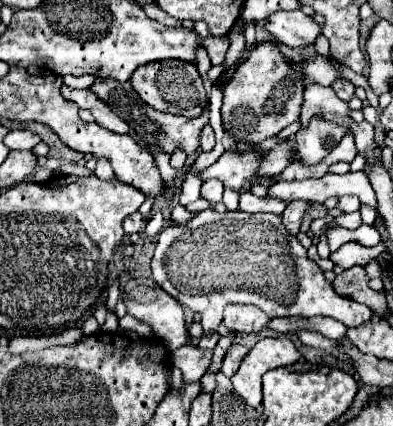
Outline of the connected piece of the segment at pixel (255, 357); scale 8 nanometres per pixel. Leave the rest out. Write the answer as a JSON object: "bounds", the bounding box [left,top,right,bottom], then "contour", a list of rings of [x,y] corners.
{"bounds":[231,337,301,407],"contour":[[[267,337],[267,339],[257,341],[257,345],[241,361],[239,371],[231,377],[235,393],[239,397],[243,397],[247,401],[247,405],[259,407],[263,373],[267,373],[269,369],[297,363],[299,357],[301,357],[301,353],[295,349],[291,339],[287,339],[287,337],[285,339]]]}

